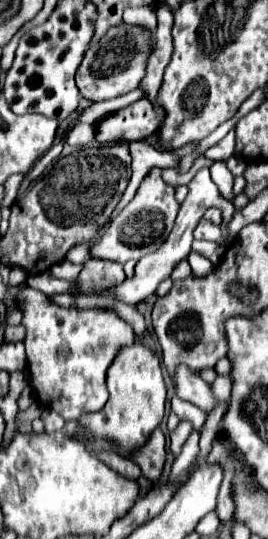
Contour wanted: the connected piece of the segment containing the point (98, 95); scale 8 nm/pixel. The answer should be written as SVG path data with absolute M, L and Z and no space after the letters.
M127 22L109 28L109 32L85 52L85 58L77 70L75 80L81 96L91 102L101 102L139 88L141 80L145 78L145 66L151 50L153 50L153 32L149 28L133 26Z

